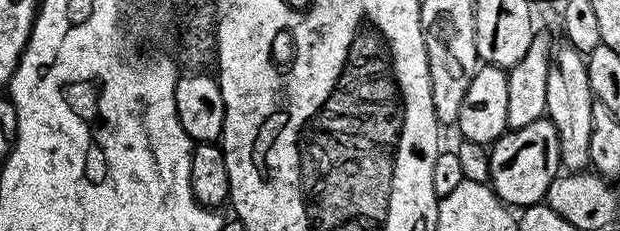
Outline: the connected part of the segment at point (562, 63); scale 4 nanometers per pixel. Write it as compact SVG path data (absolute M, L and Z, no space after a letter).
M565 45L562 48L551 59L545 114L555 125L561 142L561 167L569 173L581 173L590 166L591 113L595 100L587 81L586 56L579 54L574 47Z

